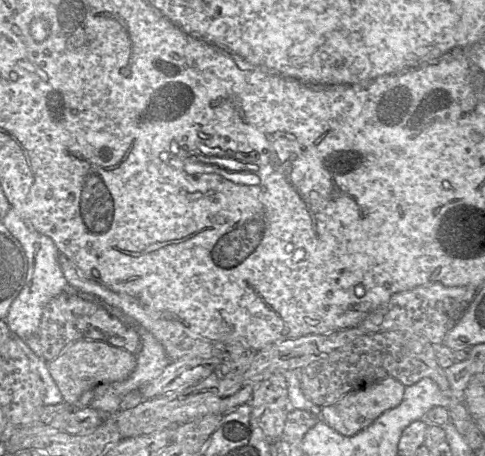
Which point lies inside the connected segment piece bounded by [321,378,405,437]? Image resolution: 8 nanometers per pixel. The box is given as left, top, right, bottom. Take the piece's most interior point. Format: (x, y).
(353, 413)

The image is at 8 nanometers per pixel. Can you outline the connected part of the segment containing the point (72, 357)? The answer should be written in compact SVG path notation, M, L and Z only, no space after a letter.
M78 340L69 344L53 361L48 362L50 375L58 386L64 402L78 403L83 393L104 383L122 381L136 367L136 355L103 341Z

